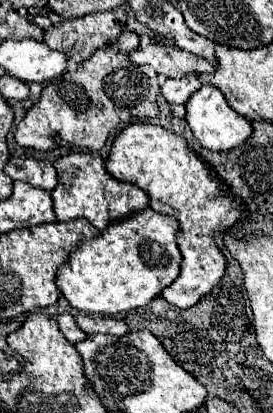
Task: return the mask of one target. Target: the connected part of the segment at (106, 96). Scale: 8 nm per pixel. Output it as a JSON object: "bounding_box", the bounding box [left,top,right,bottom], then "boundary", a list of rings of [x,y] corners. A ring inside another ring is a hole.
{"bounding_box":[16,32,158,150],"boundary":[[[122,32],[116,42],[94,52],[94,56],[78,64],[76,72],[52,80],[40,100],[26,112],[16,128],[16,142],[22,148],[52,150],[60,146],[76,146],[80,150],[100,150],[110,132],[120,124],[142,122],[158,116],[158,74],[152,68],[136,66],[128,54],[138,50],[138,36]]]}

